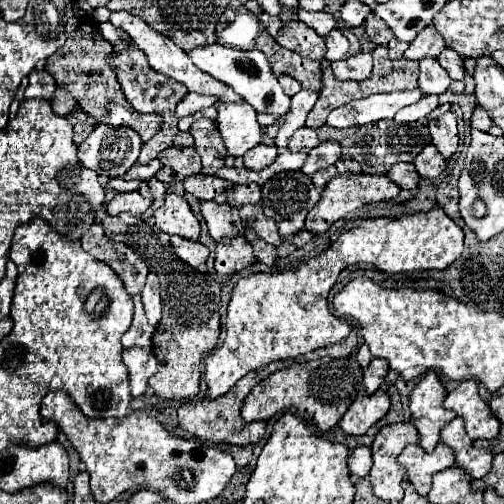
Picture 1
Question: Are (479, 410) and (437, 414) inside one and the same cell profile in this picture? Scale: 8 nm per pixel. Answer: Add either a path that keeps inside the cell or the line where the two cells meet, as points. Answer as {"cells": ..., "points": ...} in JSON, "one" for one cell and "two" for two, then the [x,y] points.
{"cells":"two","points":[[448,393],[447,398],[444,402],[444,406],[448,408],[448,410],[455,411],[455,413],[457,413],[458,416]]}

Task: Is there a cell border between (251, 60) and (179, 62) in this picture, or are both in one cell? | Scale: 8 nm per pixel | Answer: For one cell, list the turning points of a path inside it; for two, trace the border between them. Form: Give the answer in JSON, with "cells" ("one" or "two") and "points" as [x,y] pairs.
{"cells":"two","points":[[187,52],[191,61],[203,73],[208,73],[211,77],[229,85],[237,95],[240,95],[240,98],[243,98],[243,102]]}

